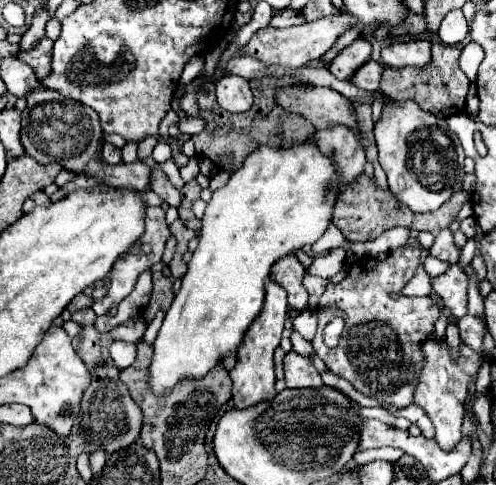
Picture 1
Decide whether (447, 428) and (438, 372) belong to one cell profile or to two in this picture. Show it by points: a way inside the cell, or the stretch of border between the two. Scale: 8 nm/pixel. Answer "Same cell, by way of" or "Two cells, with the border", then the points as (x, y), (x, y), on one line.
Same cell, by way of (442, 385)

